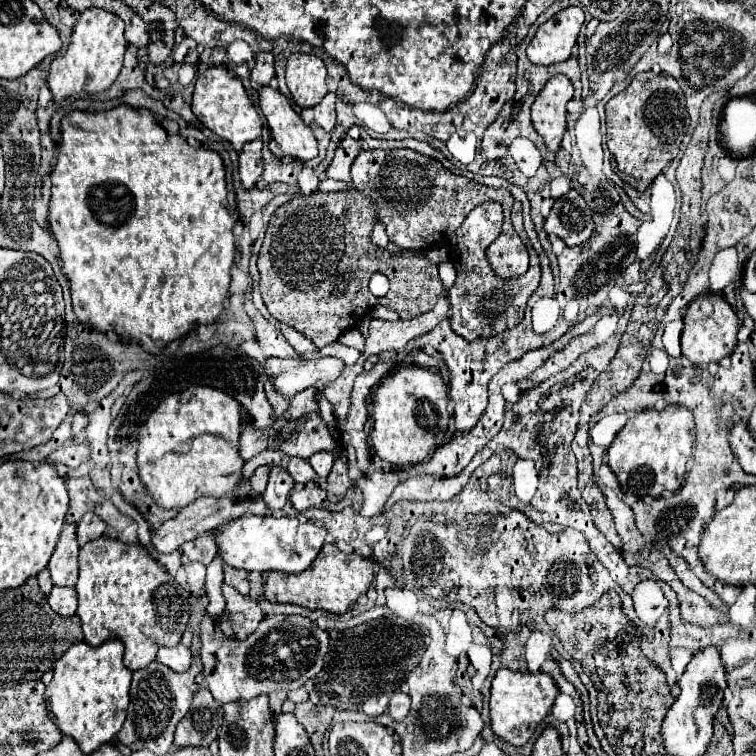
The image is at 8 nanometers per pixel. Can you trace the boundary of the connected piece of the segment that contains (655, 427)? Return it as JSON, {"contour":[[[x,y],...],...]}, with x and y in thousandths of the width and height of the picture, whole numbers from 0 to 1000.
{"contour":[[[882,536],[877,544],[869,544],[869,541],[848,544],[840,552],[835,552],[829,562],[816,573],[813,583],[808,586],[803,597],[803,604],[806,604],[803,615],[816,628],[821,644],[827,644],[835,652],[843,652],[843,655],[856,652],[861,657],[874,657],[877,649],[893,652],[909,623],[909,610],[917,602],[917,575],[914,573],[917,573],[917,549],[911,546],[911,541],[901,536]]]}

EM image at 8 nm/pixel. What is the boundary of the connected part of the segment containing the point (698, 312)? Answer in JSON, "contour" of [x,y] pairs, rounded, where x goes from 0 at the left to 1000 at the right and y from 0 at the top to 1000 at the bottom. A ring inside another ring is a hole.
{"contour":[[[935,388],[930,393],[922,393],[911,403],[903,425],[906,425],[906,433],[901,440],[901,462],[903,462],[903,470],[922,485],[951,480],[956,472],[967,470],[967,464],[975,456],[975,438],[978,438],[975,417],[967,409],[967,403],[948,390]]]}

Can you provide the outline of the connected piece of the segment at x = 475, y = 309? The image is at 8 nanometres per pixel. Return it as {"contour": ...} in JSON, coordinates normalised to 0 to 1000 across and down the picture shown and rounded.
{"contour":[[[647,266],[647,269],[628,274],[618,284],[615,295],[597,313],[594,343],[604,356],[602,377],[594,382],[594,390],[591,390],[597,409],[599,409],[597,433],[602,440],[615,446],[618,451],[628,451],[631,446],[652,446],[668,435],[687,430],[692,422],[697,396],[705,390],[705,385],[710,382],[713,369],[716,369],[713,343],[702,324],[697,327],[700,337],[702,337],[702,348],[700,348],[700,358],[692,366],[679,369],[679,372],[663,372],[663,369],[657,369],[657,364],[652,364],[652,358],[642,343],[642,332],[649,324],[649,319],[657,316],[657,311],[663,306],[663,295],[665,295],[663,271]]]}

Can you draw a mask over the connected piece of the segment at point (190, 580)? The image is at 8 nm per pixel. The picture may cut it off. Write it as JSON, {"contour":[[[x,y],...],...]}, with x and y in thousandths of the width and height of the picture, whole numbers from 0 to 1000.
{"contour":[[[247,745],[247,779],[255,784],[255,790],[271,787],[271,747],[266,745]]]}

